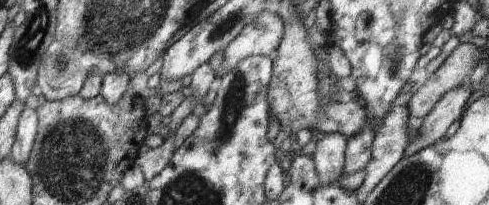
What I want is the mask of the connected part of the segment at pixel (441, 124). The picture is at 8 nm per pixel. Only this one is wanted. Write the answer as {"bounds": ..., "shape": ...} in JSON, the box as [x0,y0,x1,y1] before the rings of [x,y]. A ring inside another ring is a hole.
{"bounds":[404,82,472,157],"shape":[[[469,82],[445,93],[424,118],[424,123],[416,135],[411,137],[404,156],[410,157],[443,138],[449,126],[462,117],[472,93]]]}

